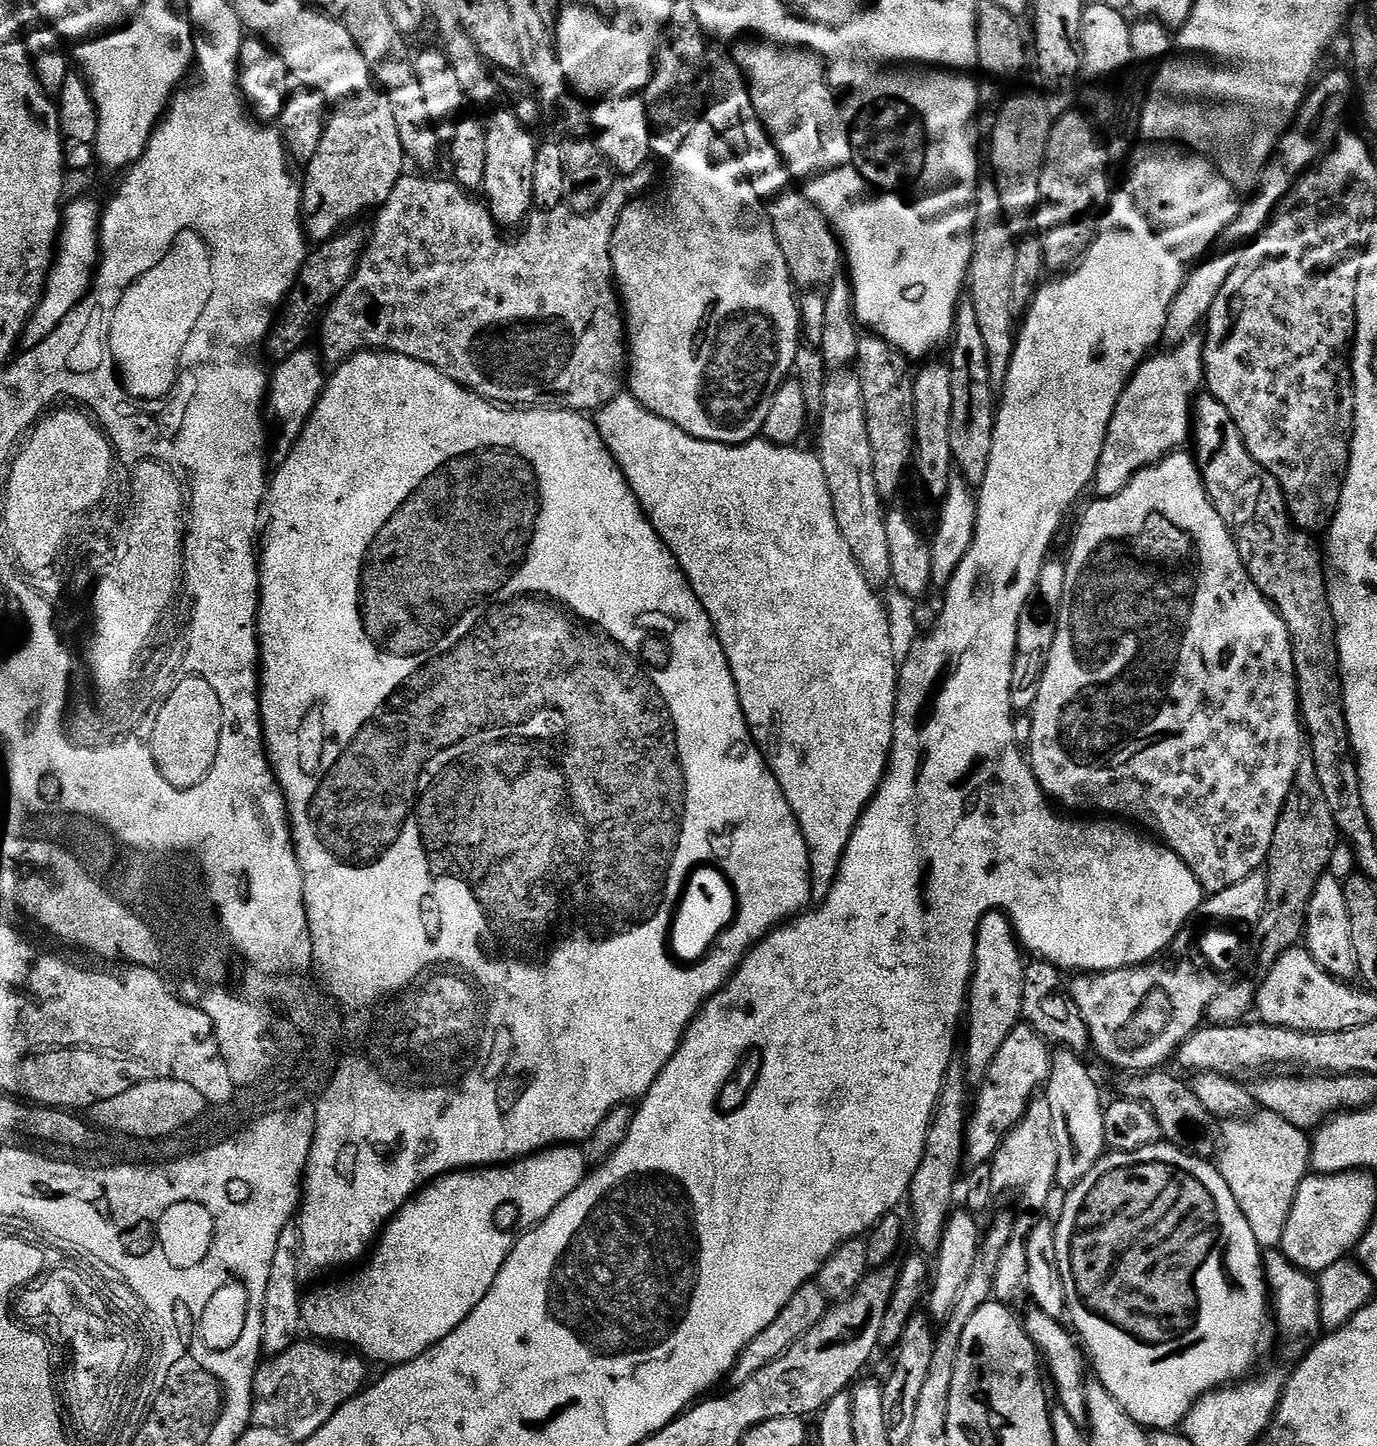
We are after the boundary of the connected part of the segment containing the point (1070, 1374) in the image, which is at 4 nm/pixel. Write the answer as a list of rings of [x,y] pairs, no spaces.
[[[1035,1306],[1029,1307],[1028,1313],[1023,1313],[1022,1323],[1026,1334],[1034,1342],[1040,1354],[1043,1367],[1050,1377],[1051,1387],[1052,1384],[1056,1387],[1056,1396],[1060,1399],[1057,1400],[1058,1407],[1066,1410],[1066,1414],[1070,1414],[1070,1418],[1074,1418],[1076,1424],[1087,1425],[1086,1390],[1090,1380],[1090,1361],[1085,1349],[1081,1347],[1077,1337],[1067,1327],[1063,1328],[1065,1325],[1061,1321],[1050,1318],[1050,1314],[1042,1314],[1042,1310]]]

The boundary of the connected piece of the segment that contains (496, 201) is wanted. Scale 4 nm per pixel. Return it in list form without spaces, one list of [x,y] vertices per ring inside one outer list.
[[[504,106],[501,112],[495,112],[486,120],[486,172],[482,196],[501,229],[519,229],[533,211],[534,158],[538,140],[513,114],[511,107]]]

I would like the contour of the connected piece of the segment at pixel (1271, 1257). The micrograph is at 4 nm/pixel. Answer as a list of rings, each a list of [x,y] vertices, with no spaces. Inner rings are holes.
[[[1272,1250],[1263,1257],[1264,1274],[1270,1289],[1270,1308],[1274,1313],[1274,1324],[1280,1327],[1284,1344],[1303,1353],[1321,1335],[1320,1285],[1311,1275],[1292,1265],[1280,1250]]]

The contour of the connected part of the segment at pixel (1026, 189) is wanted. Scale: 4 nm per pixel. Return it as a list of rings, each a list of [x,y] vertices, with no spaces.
[[[1020,92],[1000,108],[992,124],[992,141],[986,156],[992,159],[992,168],[998,198],[1002,200],[1005,217],[1031,217],[1040,207],[1040,171],[1044,168],[1046,146],[1054,127],[1054,117],[1046,106],[1043,95]]]

